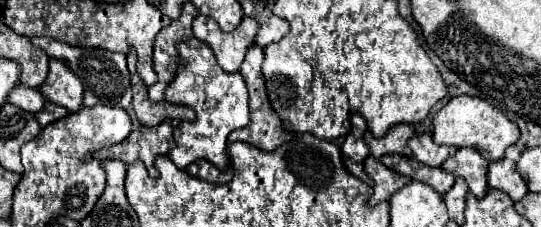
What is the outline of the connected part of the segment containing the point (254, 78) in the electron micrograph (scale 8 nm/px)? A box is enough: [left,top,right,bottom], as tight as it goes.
[228,45,290,151]

